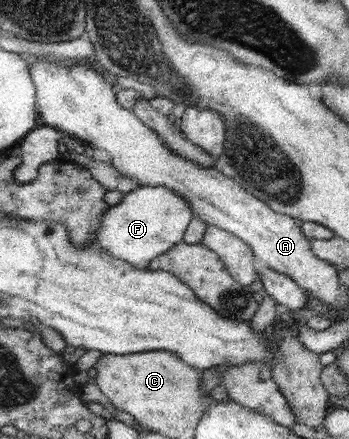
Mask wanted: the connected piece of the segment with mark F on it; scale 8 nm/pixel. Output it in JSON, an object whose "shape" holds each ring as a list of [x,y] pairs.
{"shape":[[[141,186],[123,194],[117,205],[108,206],[101,216],[95,239],[87,246],[99,246],[108,254],[129,262],[135,269],[143,269],[154,257],[182,241],[186,228],[194,217],[186,199],[165,186]]]}

